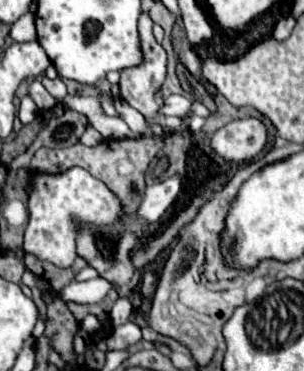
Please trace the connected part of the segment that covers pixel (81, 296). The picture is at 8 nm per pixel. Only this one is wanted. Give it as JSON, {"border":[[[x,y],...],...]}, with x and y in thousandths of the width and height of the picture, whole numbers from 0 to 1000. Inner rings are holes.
{"border":[[[319,747],[319,752],[299,752],[299,757],[273,757],[273,763],[240,757],[234,768],[214,774],[207,795],[148,790],[141,806],[148,806],[148,817],[161,817],[181,801],[201,801],[207,811],[247,811],[247,817],[293,817],[299,822],[299,817],[339,811],[339,801],[359,790],[359,779],[372,779],[372,763],[345,763],[345,752]]]}

